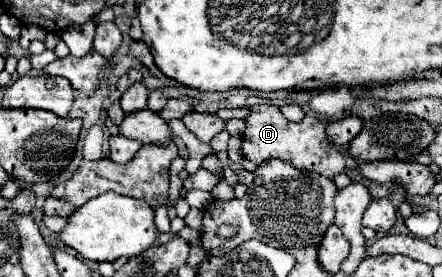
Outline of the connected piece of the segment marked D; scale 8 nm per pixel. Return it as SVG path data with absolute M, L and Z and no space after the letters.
M275 105L251 107L251 113L245 119L245 131L243 131L243 155L245 159L251 159L255 165L263 165L269 159L283 159L295 165L297 169L315 171L329 179L345 171L345 157L337 151L333 143L329 143L325 135L325 125L317 117L305 115L299 123L293 123L285 119L279 107Z

